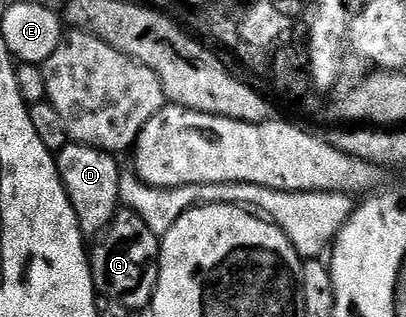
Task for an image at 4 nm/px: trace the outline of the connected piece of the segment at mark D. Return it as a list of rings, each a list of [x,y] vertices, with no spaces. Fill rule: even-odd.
[[[70,143],[62,147],[60,152],[55,154],[58,175],[64,184],[66,195],[70,199],[70,207],[74,207],[74,215],[78,219],[78,227],[84,232],[85,238],[96,239],[104,232],[104,228],[112,222],[112,217],[116,210],[121,208],[120,200],[120,175],[122,166],[119,165],[117,158],[113,154],[95,149],[89,145],[77,145]]]

